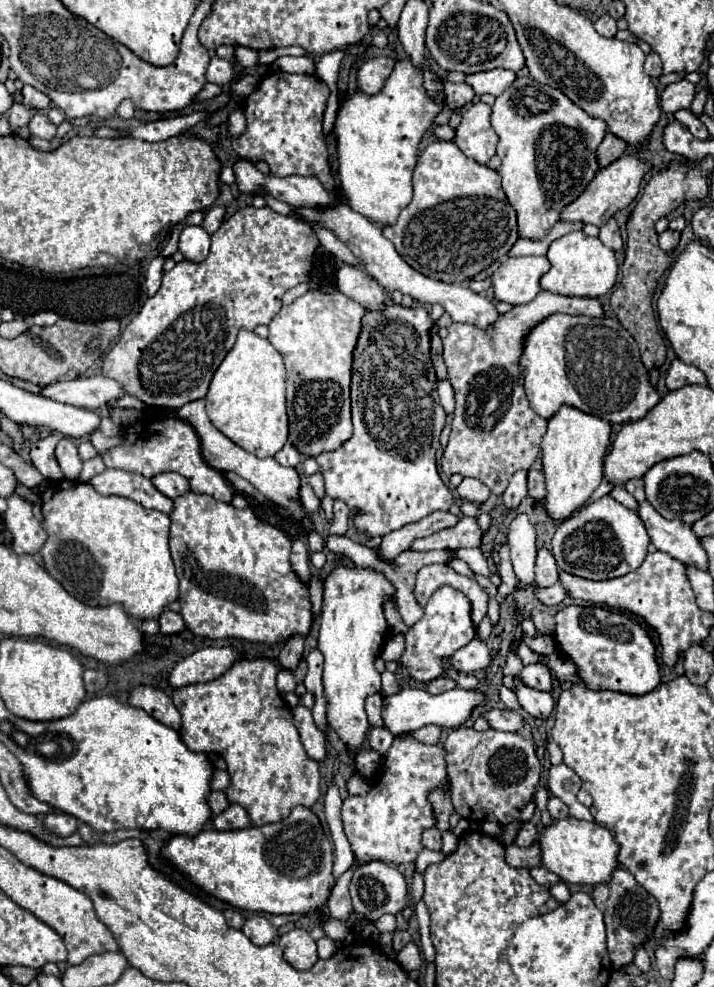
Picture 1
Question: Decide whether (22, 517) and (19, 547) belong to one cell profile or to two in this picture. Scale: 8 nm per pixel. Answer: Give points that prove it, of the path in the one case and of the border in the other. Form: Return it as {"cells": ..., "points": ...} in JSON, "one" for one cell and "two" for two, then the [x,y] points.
{"cells":"one","points":[[16,524],[18,534]]}

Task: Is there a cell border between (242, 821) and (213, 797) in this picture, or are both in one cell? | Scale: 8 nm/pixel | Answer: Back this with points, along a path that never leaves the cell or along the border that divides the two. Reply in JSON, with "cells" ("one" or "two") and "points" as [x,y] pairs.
{"cells":"two","points":[[211,817],[218,816],[218,814],[220,814],[220,812],[223,812],[226,808],[228,808],[228,806],[230,806],[231,803]]}

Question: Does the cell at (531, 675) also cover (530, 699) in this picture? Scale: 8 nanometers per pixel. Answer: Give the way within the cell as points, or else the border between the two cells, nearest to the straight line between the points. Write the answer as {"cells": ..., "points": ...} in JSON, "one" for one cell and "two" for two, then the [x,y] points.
{"cells":"two","points":[[518,677],[520,679],[520,682],[524,684],[525,687],[533,688],[534,690],[540,692],[553,693]]}

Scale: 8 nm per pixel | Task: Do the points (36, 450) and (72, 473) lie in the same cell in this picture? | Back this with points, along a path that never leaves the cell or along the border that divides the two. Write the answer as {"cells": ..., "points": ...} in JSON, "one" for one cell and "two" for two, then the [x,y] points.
{"cells":"two","points":[[61,437],[61,440],[58,442],[58,445],[55,449],[55,455],[56,460],[60,465],[61,471],[63,472],[64,479]]}

